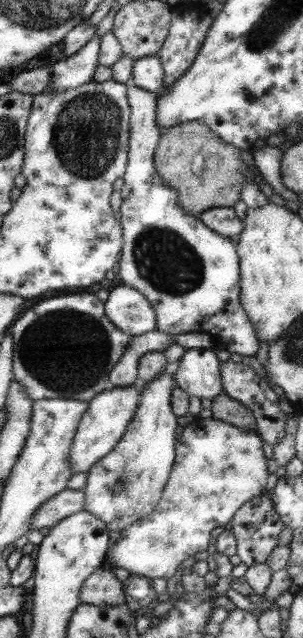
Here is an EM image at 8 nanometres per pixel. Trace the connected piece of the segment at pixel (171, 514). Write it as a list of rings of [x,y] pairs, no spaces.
[[[212,417],[195,419],[178,435],[177,455],[170,478],[161,492],[161,500],[154,510],[120,531],[120,537],[109,548],[108,557],[118,568],[124,568],[130,575],[137,574],[148,580],[168,579],[174,568],[196,552],[206,550],[210,540],[210,530],[225,526],[234,514],[250,499],[266,494],[266,458],[262,456],[262,442],[252,430],[242,432],[232,424]]]

